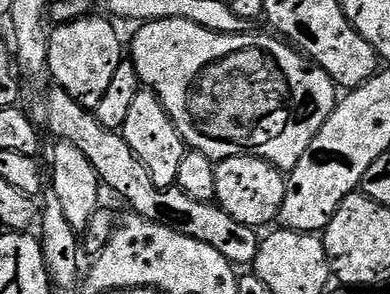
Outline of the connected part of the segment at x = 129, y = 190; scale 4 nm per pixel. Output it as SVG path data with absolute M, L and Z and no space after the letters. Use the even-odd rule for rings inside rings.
M55 86L49 88L48 97L44 100L44 120L53 132L53 137L70 142L72 146L82 150L82 154L90 158L90 166L94 166L101 181L107 187L109 184L132 207L129 209L135 215L170 230L178 230L178 234L186 234L198 242L206 242L206 246L214 246L214 250L218 250L218 254L222 254L222 258L226 258L234 266L255 265L262 239L257 229L230 218L230 214L226 214L226 210L222 210L215 202L190 198L190 194L175 186L154 186L146 166L142 166L142 162L134 154L134 150L130 150L119 131L103 128L95 111L81 106L77 100L70 98L70 94L66 94L66 90Z

